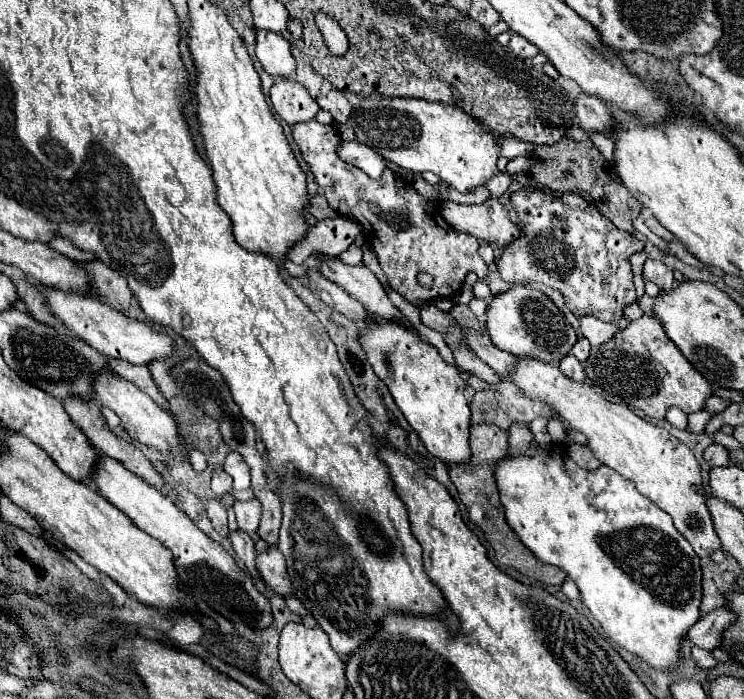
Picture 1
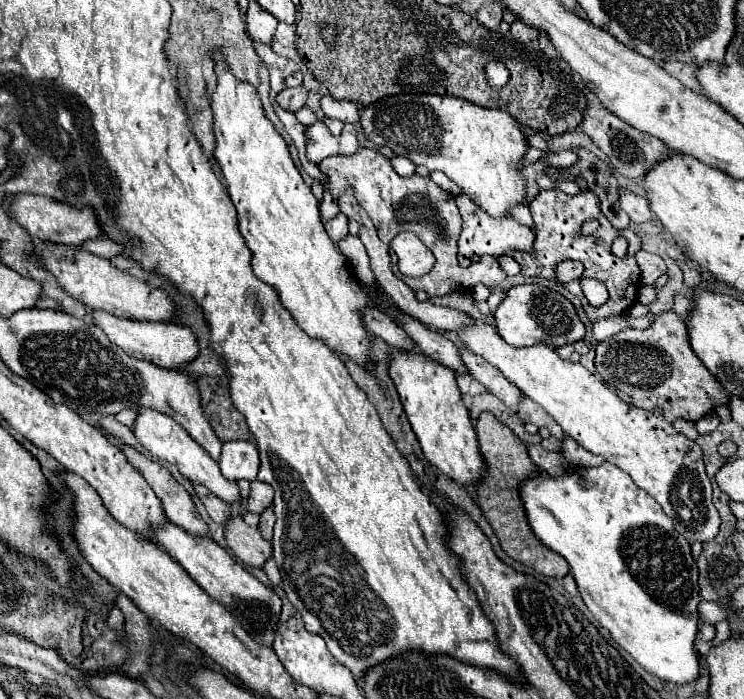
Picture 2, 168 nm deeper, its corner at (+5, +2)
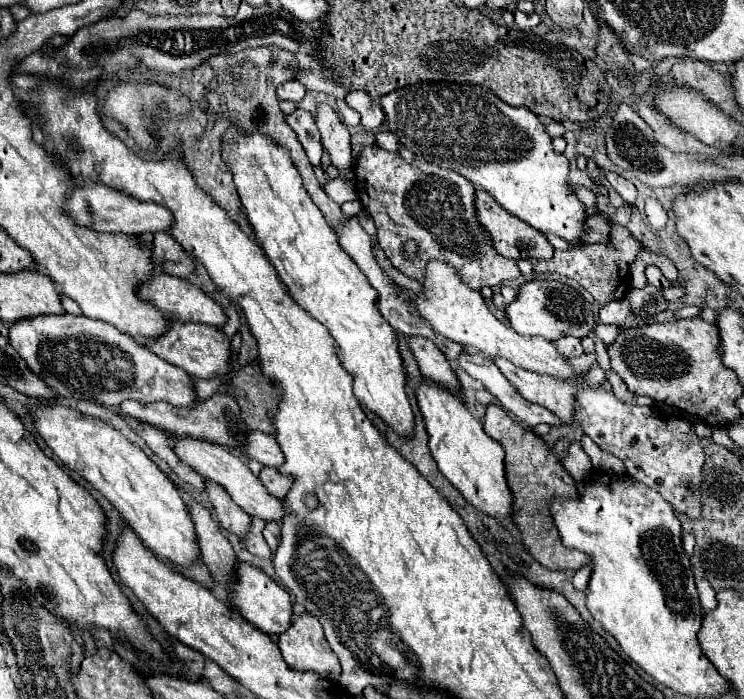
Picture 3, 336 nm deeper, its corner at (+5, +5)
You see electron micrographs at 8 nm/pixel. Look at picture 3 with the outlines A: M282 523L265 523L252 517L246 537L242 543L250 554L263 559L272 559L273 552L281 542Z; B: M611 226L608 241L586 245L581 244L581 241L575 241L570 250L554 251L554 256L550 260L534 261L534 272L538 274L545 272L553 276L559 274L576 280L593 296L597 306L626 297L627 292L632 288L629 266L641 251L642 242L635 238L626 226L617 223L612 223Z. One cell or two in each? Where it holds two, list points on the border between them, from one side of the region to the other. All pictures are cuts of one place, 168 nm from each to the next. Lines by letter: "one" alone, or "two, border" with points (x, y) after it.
A: two, border (266, 523), (261, 533), (266, 544), (273, 551)
B: one

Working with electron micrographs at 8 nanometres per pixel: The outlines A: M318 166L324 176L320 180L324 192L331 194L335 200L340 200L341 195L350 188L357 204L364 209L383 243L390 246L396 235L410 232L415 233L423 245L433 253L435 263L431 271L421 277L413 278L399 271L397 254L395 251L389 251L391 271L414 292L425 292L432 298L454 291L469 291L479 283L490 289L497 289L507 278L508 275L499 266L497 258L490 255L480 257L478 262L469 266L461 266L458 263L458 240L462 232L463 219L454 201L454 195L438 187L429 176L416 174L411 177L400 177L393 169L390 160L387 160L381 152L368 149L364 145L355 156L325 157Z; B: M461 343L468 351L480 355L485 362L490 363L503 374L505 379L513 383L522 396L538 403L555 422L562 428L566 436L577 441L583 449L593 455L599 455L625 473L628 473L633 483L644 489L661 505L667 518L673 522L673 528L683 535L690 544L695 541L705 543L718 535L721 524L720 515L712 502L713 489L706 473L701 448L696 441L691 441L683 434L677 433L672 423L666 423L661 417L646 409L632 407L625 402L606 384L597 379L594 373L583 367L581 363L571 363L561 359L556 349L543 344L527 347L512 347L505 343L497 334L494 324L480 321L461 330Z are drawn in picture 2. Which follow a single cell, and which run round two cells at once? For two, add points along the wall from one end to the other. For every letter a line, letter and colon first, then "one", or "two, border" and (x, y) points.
A: one
B: one

